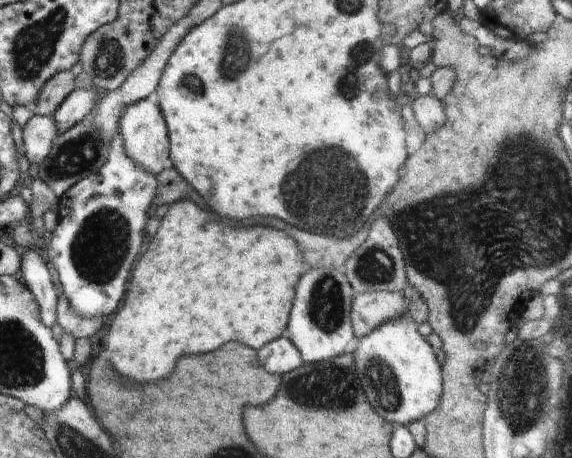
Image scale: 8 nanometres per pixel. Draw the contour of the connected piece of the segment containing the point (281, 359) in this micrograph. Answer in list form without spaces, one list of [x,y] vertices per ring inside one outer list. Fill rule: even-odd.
[[[284,336],[276,338],[276,341],[260,349],[258,359],[260,359],[260,365],[268,369],[268,373],[276,373],[276,375],[288,373],[303,363],[301,353]]]

